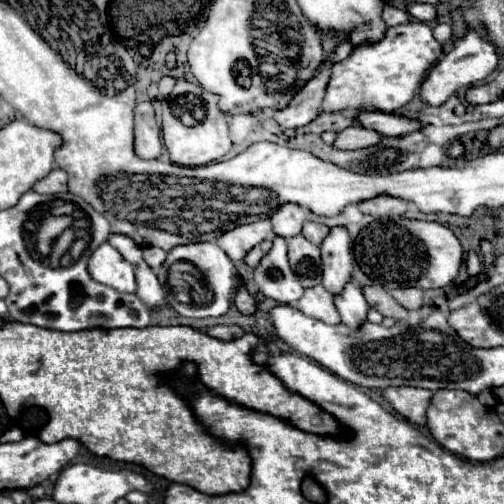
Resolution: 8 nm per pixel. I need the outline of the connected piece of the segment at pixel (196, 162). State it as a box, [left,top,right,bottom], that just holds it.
[163,78,231,166]

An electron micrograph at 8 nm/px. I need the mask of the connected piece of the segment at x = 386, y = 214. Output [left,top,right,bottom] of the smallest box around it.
[357,194,409,218]

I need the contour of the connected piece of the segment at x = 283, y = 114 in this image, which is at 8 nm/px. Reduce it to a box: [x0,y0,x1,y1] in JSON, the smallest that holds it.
[273,64,331,128]

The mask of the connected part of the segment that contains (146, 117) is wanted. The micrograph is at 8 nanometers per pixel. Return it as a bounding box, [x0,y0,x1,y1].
[135,102,163,160]

